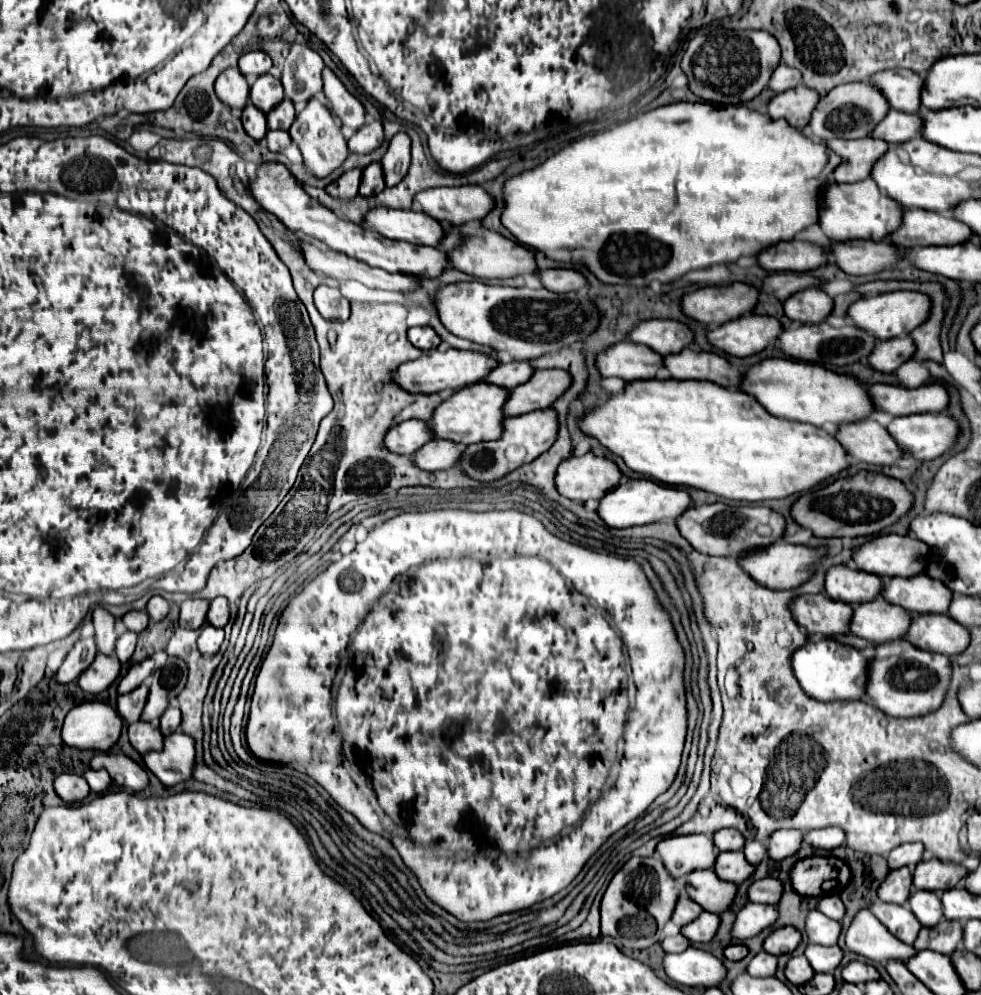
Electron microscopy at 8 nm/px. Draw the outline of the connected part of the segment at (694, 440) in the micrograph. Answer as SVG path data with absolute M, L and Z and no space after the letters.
M648 379L648 381L636 381L630 383L628 389L622 395L612 395L606 403L602 403L600 407L592 409L586 413L586 417L580 421L580 427L584 433L596 437L604 447L608 447L612 453L620 455L626 465L636 471L636 473L644 473L648 477L654 477L666 485L674 485L674 487L696 487L696 489L704 489L708 493L716 493L724 499L734 499L734 501L768 501L768 499L782 499L782 497L790 497L794 493L802 493L808 491L816 485L820 485L822 481L840 475L844 469L850 467L848 463L848 451L838 443L838 439L834 435L830 435L828 431L814 427L814 425L806 425L806 423L796 423L796 421L788 421L788 419L778 419L774 415L770 415L752 395L740 391L740 389L726 389L722 385L712 385L712 381L676 381L676 379Z

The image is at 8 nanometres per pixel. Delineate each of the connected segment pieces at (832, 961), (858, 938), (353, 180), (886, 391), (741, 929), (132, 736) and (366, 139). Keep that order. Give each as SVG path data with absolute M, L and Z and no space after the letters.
M808 945L804 955L806 955L806 959L810 961L810 965L812 965L812 969L816 973L832 973L840 965L840 961L844 957L844 953L842 953L842 949L838 945L834 945L834 947Z
M862 909L856 919L852 921L848 933L846 933L846 945L854 951L864 955L866 959L884 963L888 959L904 961L908 957L914 957L918 951L910 945L904 945L898 941L868 909Z
M360 169L346 171L338 181L334 181L334 183L330 183L330 185L326 187L326 193L330 193L332 197L338 197L338 199L342 199L342 201L354 199L354 197L358 195L360 175L362 175Z
M928 383L916 389L902 385L870 385L870 397L880 411L892 415L914 415L914 413L940 413L948 409L950 395L942 383Z
M746 903L732 927L732 935L736 939L750 939L756 937L766 927L772 927L778 919L778 907L776 905L764 905L764 903Z
M136 721L128 727L128 739L138 753L160 751L164 747L164 735L160 733L158 721Z
M372 121L372 123L364 125L362 129L358 129L352 139L348 139L348 147L350 147L352 153L368 155L374 149L378 149L382 145L382 141L384 141L382 123L380 121Z

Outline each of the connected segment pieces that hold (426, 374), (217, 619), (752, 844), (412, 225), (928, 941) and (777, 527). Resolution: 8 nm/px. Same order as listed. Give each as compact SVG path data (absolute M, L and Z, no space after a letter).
M434 349L434 351L426 351L416 361L408 361L400 365L400 369L396 371L396 383L400 383L400 387L408 389L410 393L440 393L446 389L462 389L476 381L482 381L496 367L498 367L498 361L494 357L478 353L478 351Z
M216 597L212 603L210 603L210 609L208 609L208 623L210 625L220 625L224 627L230 619L230 609L228 609L228 599L226 597Z
M748 841L744 847L744 855L752 865L758 865L766 857L766 851L768 851L766 843L760 843L760 841Z
M376 207L366 215L366 227L378 231L388 239L408 241L414 245L438 247L444 237L444 227L434 217L412 209Z
M942 919L936 927L924 927L920 931L914 947L918 951L930 949L930 951L936 951L942 955L952 955L958 949L962 937L964 937L964 929L962 929L960 921Z
M694 505L684 515L680 515L676 523L682 537L686 537L694 549L714 557L742 557L754 549L764 549L766 545L772 545L786 531L786 519L764 505Z

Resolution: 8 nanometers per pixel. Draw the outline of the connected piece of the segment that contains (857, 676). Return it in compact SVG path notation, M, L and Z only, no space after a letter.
M836 639L808 641L794 653L794 673L802 689L818 701L856 701L866 693L868 683L868 659L854 647L842 645Z

